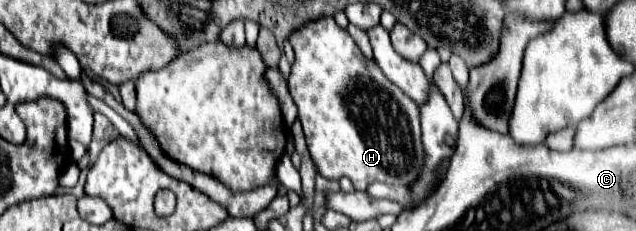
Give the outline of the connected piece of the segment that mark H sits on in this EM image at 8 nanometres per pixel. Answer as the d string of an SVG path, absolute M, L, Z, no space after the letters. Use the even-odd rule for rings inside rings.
M323 16L311 20L299 26L289 40L295 50L295 62L287 82L299 108L299 120L303 124L307 148L315 162L317 174L329 180L347 176L355 184L355 190L367 190L367 186L373 182L385 182L391 186L411 184L419 176L423 164L419 106L411 102L411 98L407 98L407 94L403 94L395 84L391 84L373 60L367 60L361 54L349 32L339 28L333 18ZM365 98L371 98L369 102L373 102L373 106L363 106Z

